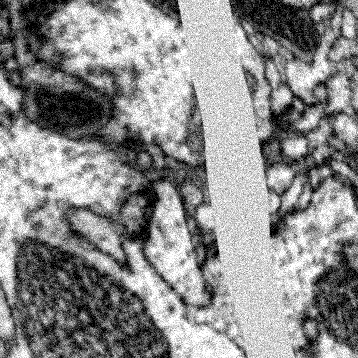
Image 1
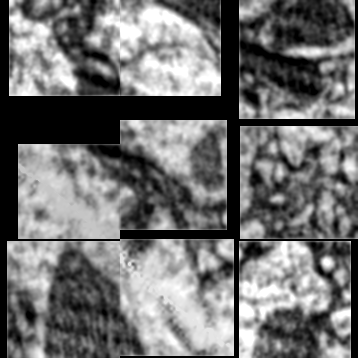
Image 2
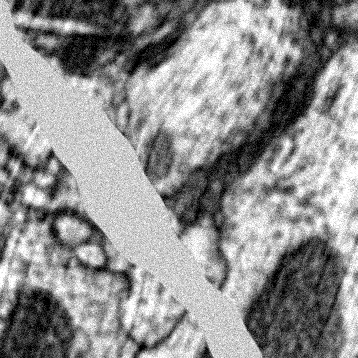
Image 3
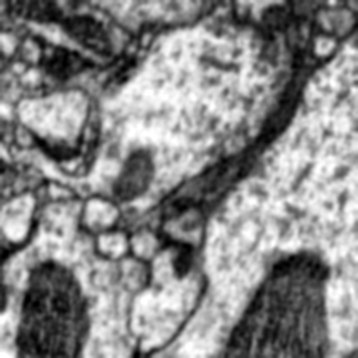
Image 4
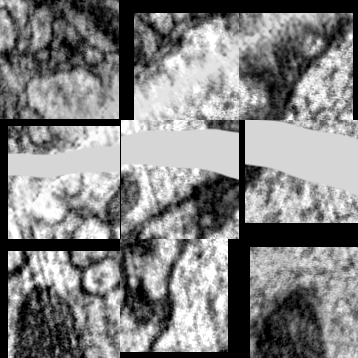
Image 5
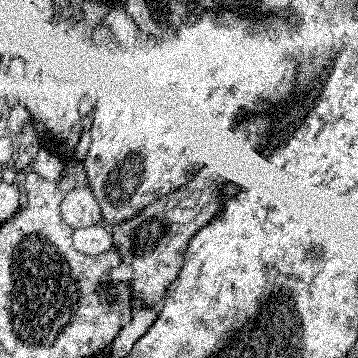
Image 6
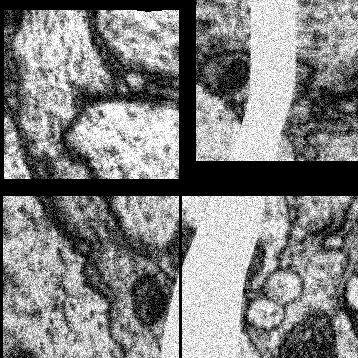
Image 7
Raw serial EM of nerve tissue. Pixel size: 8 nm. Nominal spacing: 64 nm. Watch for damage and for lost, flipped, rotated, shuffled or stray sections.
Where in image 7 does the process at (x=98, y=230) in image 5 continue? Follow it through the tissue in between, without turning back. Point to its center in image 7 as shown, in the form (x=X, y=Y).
(x=282, y=285)

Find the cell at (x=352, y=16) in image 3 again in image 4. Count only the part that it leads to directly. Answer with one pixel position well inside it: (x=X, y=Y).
(x=338, y=22)

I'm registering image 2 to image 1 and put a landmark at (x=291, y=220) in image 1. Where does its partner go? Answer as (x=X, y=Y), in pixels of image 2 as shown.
(x=247, y=270)

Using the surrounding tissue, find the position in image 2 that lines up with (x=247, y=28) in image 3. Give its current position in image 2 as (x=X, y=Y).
(x=148, y=38)

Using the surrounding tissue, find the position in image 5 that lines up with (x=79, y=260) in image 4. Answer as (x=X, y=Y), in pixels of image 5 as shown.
(x=75, y=290)

